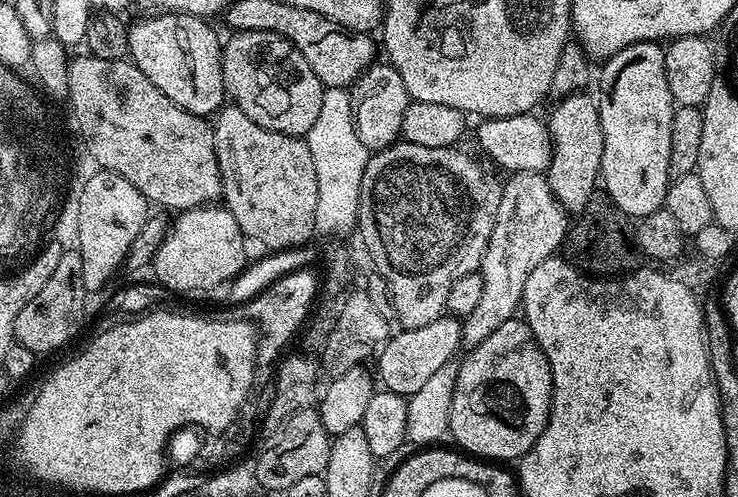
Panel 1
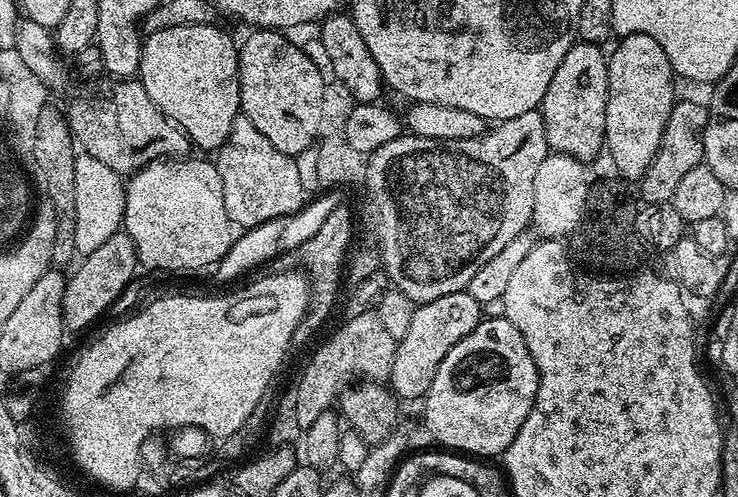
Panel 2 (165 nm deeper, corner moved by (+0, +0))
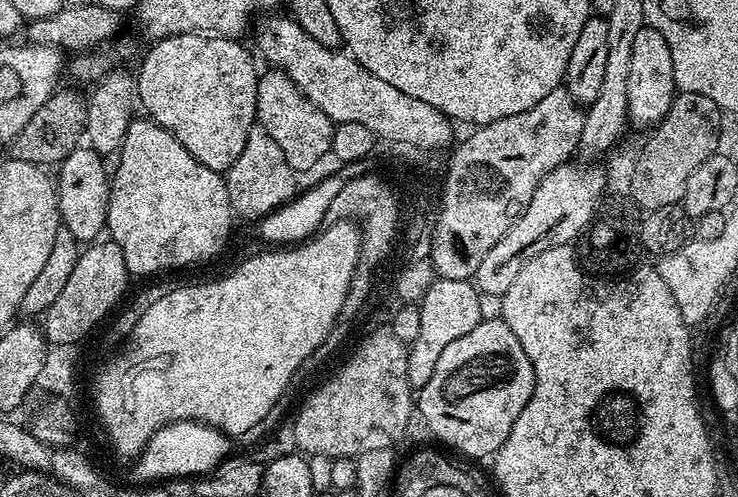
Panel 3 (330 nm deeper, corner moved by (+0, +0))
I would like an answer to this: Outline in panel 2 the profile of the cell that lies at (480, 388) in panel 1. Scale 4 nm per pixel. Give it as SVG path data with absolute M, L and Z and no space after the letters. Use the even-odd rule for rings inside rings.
M502 317L493 320L484 318L481 319L478 326L474 326L474 330L470 330L470 334L466 334L466 338L462 338L462 342L458 342L458 346L454 346L454 350L450 350L450 354L446 354L446 358L442 358L442 366L438 366L438 374L434 374L434 382L430 382L430 390L427 396L423 397L422 418L425 418L428 422L428 432L437 440L437 445L448 450L455 450L457 453L471 454L476 458L499 457L508 449L510 442L514 442L518 430L522 430L522 424L526 422L526 418L536 401L539 385L540 375L536 369L536 363L522 338L522 334L518 334L518 326L514 326L514 322L505 320Z

